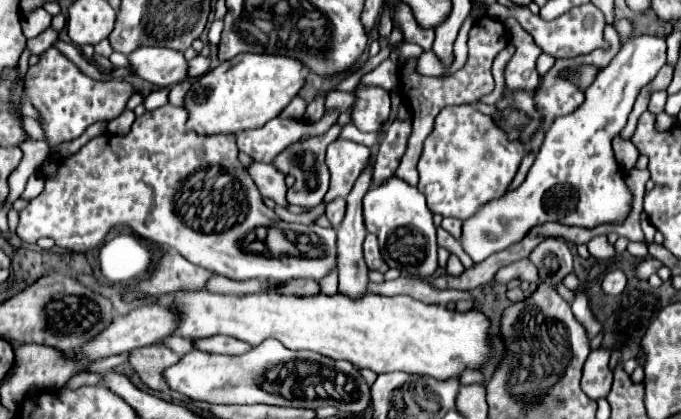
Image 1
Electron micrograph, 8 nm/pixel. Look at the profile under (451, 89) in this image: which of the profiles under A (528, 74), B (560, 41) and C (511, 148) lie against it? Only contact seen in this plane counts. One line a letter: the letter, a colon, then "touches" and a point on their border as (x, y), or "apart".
A: touches (506, 31)
B: touches (494, 17)
C: touches (431, 131)

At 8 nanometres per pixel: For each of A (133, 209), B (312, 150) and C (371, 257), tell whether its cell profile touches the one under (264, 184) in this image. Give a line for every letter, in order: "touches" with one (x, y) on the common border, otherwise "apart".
A: touches (254, 183)
B: touches (278, 170)
C: apart

